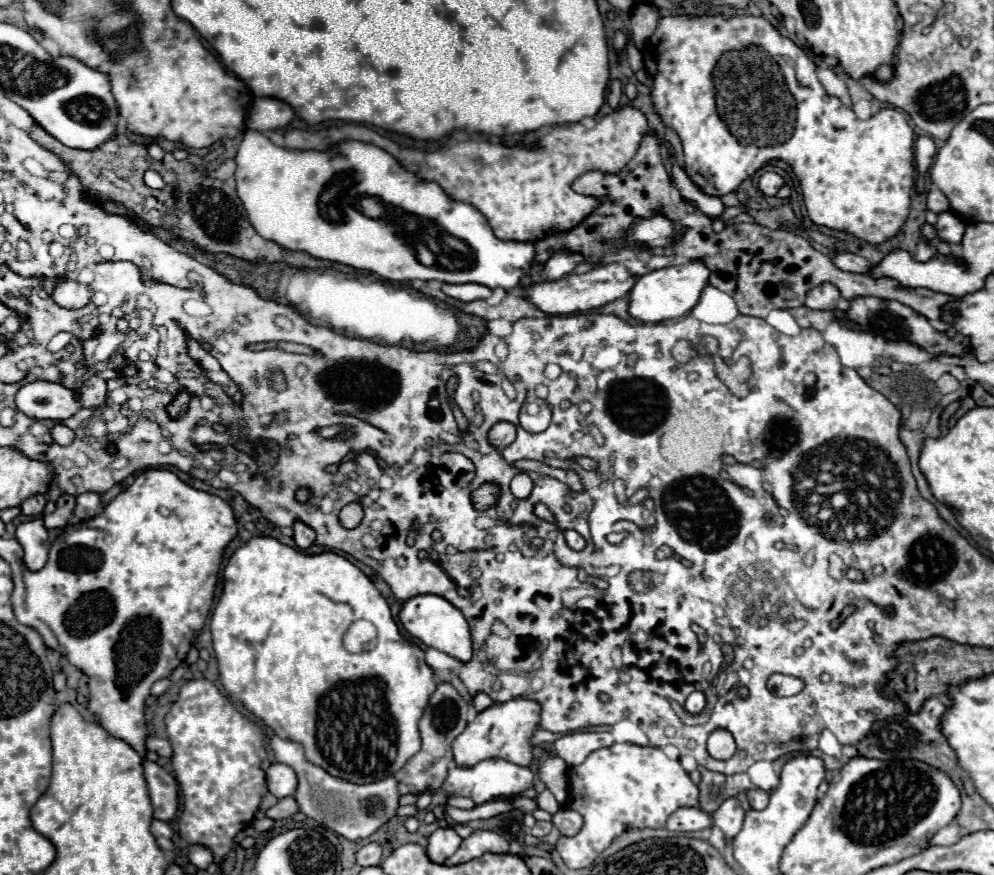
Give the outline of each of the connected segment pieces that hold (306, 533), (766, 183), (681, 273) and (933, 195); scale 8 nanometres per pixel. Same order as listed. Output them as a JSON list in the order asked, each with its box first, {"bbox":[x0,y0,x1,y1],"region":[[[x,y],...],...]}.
[{"bbox":[294,522,316,550],"region":[[[304,522],[294,524],[294,542],[300,550],[308,550],[314,544],[314,540],[316,540],[316,532],[310,526],[306,526]]]},{"bbox":[758,172,784,196],"region":[[[766,172],[766,174],[760,178],[758,188],[762,190],[764,196],[776,196],[776,192],[778,192],[778,188],[780,188],[782,184],[784,184],[784,180],[782,180],[778,174]]]},{"bbox":[630,260,710,322],"region":[[[692,260],[684,266],[668,266],[640,276],[630,290],[630,316],[642,322],[662,322],[688,314],[710,284],[710,270],[702,260]]]},{"bbox":[928,188,950,214],"region":[[[932,188],[932,190],[928,192],[928,210],[936,212],[936,214],[950,210],[948,198],[944,198],[944,192],[940,192],[938,188]]]}]

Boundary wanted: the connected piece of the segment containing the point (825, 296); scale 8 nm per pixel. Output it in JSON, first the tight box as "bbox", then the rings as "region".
{"bbox":[804,282,840,310],"region":[[[824,282],[808,292],[804,306],[810,310],[834,310],[838,306],[838,300],[840,290],[836,290],[836,286],[832,286],[830,282]]]}

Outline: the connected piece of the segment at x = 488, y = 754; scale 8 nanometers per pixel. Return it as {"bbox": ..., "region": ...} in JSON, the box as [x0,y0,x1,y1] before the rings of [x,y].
{"bbox":[454,698,540,766],"region":[[[514,698],[504,704],[494,704],[480,712],[466,730],[454,740],[454,760],[458,766],[474,766],[488,758],[502,758],[520,766],[530,766],[532,762],[532,744],[530,736],[538,728],[540,706],[532,700]]]}

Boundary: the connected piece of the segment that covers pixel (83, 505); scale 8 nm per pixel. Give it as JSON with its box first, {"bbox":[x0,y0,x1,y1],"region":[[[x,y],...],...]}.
{"bbox":[74,492,100,520],"region":[[[94,492],[88,494],[80,494],[76,496],[76,506],[74,506],[74,518],[76,520],[88,520],[92,516],[96,516],[100,512],[100,496]]]}

